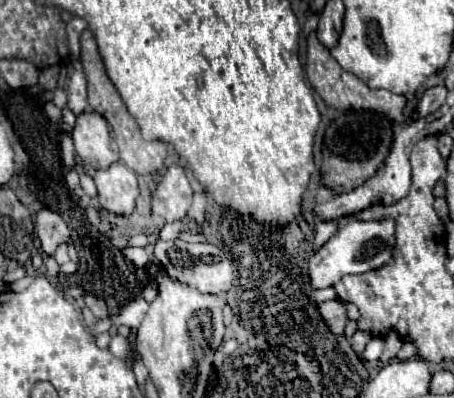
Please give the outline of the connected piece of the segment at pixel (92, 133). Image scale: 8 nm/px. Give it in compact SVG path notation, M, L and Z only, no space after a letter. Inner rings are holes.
M92 111L78 115L72 137L74 137L76 153L86 165L94 169L102 169L118 161L118 147L112 141L110 125L102 115Z

